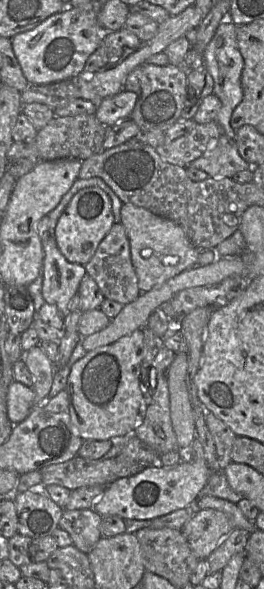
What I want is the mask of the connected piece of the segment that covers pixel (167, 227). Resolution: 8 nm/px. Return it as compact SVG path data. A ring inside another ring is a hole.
M123 204L120 215L120 224L124 226L129 239L131 261L138 278L138 288L141 293L149 292L183 271L197 267L196 264L201 250L192 244L180 225L132 204Z

